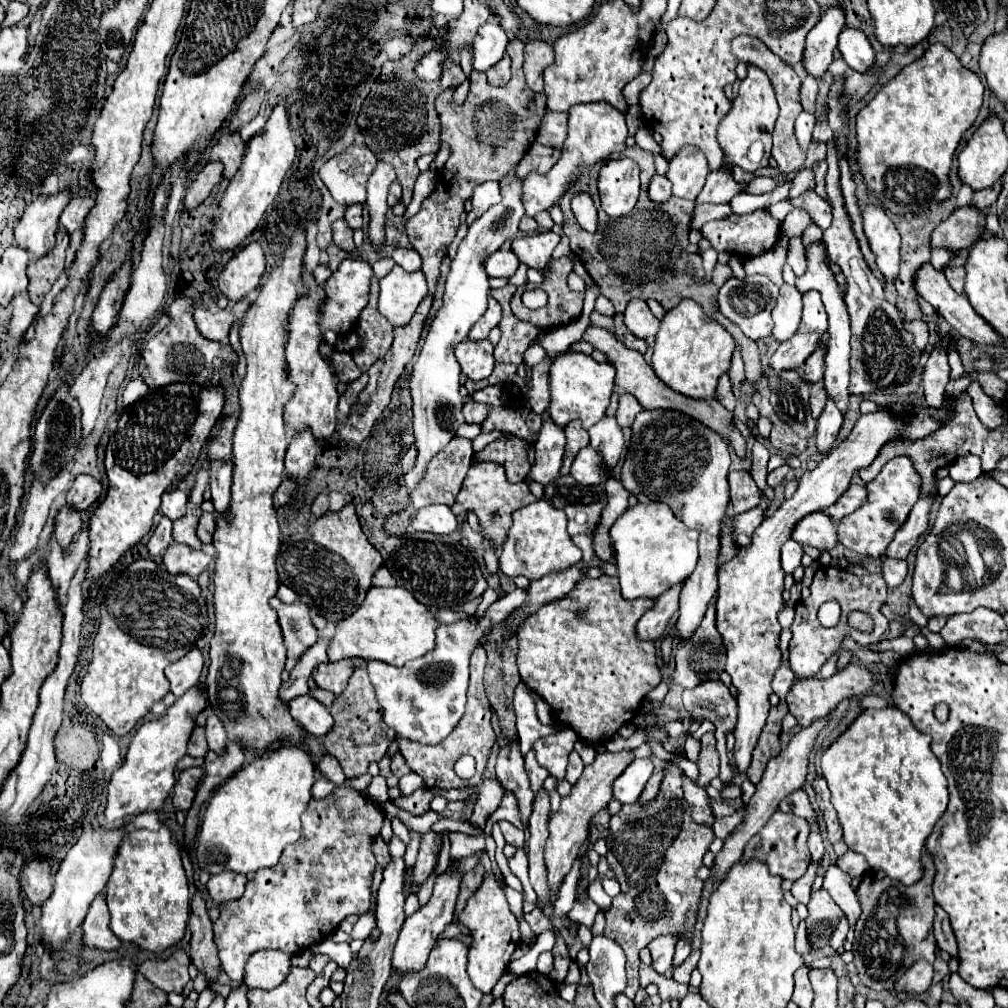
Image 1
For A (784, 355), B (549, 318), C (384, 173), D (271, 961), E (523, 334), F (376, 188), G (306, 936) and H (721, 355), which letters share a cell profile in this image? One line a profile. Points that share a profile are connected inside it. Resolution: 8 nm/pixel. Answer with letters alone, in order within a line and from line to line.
A
B
C F
D
E
G
H

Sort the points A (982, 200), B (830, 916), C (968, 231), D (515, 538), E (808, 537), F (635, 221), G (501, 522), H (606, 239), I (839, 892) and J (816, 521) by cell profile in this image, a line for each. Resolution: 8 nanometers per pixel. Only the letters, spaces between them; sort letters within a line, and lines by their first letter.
A
B
C
D
E J
F H
G
I

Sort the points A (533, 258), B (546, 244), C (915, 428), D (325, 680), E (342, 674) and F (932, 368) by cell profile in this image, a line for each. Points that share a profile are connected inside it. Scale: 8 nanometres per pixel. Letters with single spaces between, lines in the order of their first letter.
A B
C
D E
F

